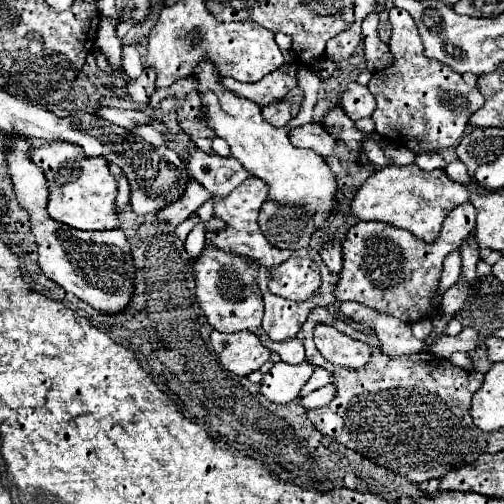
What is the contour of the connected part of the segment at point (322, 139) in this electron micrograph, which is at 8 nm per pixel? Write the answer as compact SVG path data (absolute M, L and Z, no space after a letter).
M304 125L290 131L290 141L294 147L312 149L320 157L328 157L336 149L336 139L332 139L320 125Z

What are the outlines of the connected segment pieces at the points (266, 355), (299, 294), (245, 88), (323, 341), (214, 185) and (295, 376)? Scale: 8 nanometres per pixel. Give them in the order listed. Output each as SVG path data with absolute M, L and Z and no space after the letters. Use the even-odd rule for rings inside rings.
M212 331L210 343L212 349L218 353L220 363L236 375L248 375L260 369L270 359L270 351L250 331L230 335Z
M288 259L270 271L270 291L274 295L304 301L320 287L320 271L312 259Z
M298 65L290 67L288 73L276 69L270 75L262 77L258 83L250 83L250 85L240 83L236 79L220 79L220 83L234 95L258 103L260 107L266 107L270 103L280 101L292 87L296 87L296 69Z
M332 325L314 327L314 343L324 359L346 369L363 367L371 356L369 344L344 335Z
M188 147L186 167L188 167L188 173L210 191L210 199L196 211L196 215L202 219L200 223L206 223L214 215L212 205L216 197L230 195L232 189L236 189L244 179L250 177L250 173L246 173L244 167L238 165L234 157L208 155L198 147Z
M278 361L264 373L260 383L260 393L272 403L290 403L298 399L302 385L310 379L314 367L304 361L298 365L290 365Z

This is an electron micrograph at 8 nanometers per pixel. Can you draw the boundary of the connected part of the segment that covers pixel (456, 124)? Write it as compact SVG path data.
M392 7L390 23L392 39L388 47L394 63L376 71L368 83L376 99L376 109L370 119L376 123L376 133L382 135L382 139L390 139L390 145L408 147L416 155L440 153L462 137L470 115L484 105L484 97L478 87L468 87L458 73L424 57L422 41L410 13Z

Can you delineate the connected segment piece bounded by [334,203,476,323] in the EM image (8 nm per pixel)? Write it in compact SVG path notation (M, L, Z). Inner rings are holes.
M470 203L452 209L442 225L442 231L434 243L426 243L406 229L398 229L380 221L360 221L352 225L342 243L344 267L340 281L334 289L338 301L358 301L370 309L394 315L406 323L420 321L428 315L430 297L438 289L442 263L448 253L458 251L476 221L476 211Z

